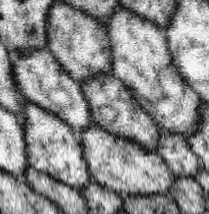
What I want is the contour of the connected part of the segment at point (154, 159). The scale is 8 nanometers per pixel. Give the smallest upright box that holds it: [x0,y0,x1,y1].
[78,123,176,196]

